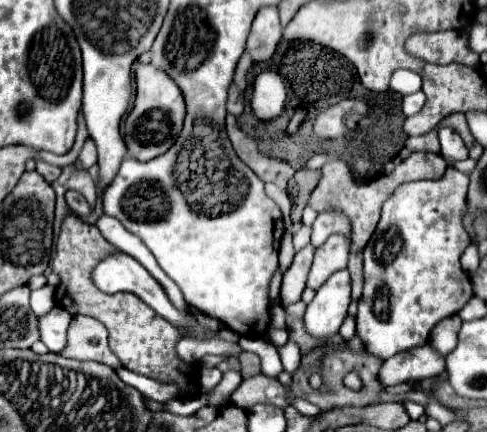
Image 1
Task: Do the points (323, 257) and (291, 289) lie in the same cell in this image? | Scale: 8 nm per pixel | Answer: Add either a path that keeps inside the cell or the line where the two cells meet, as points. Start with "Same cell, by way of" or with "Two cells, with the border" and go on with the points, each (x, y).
Two cells, with the border (306, 287), (307, 277), (310, 273), (310, 268), (313, 264), (314, 252), (316, 249)

